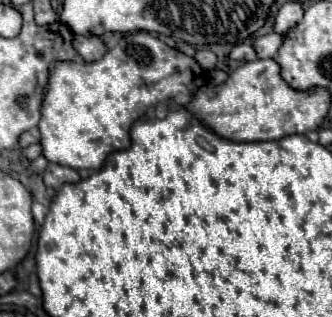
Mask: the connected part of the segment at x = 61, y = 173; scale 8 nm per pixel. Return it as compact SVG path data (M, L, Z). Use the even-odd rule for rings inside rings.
M48 164L48 168L46 168L46 172L44 172L42 178L44 178L44 184L46 186L56 188L56 190L62 184L66 184L66 182L78 182L80 180L80 176L78 176L76 170L66 168L66 166L60 166L60 164Z

